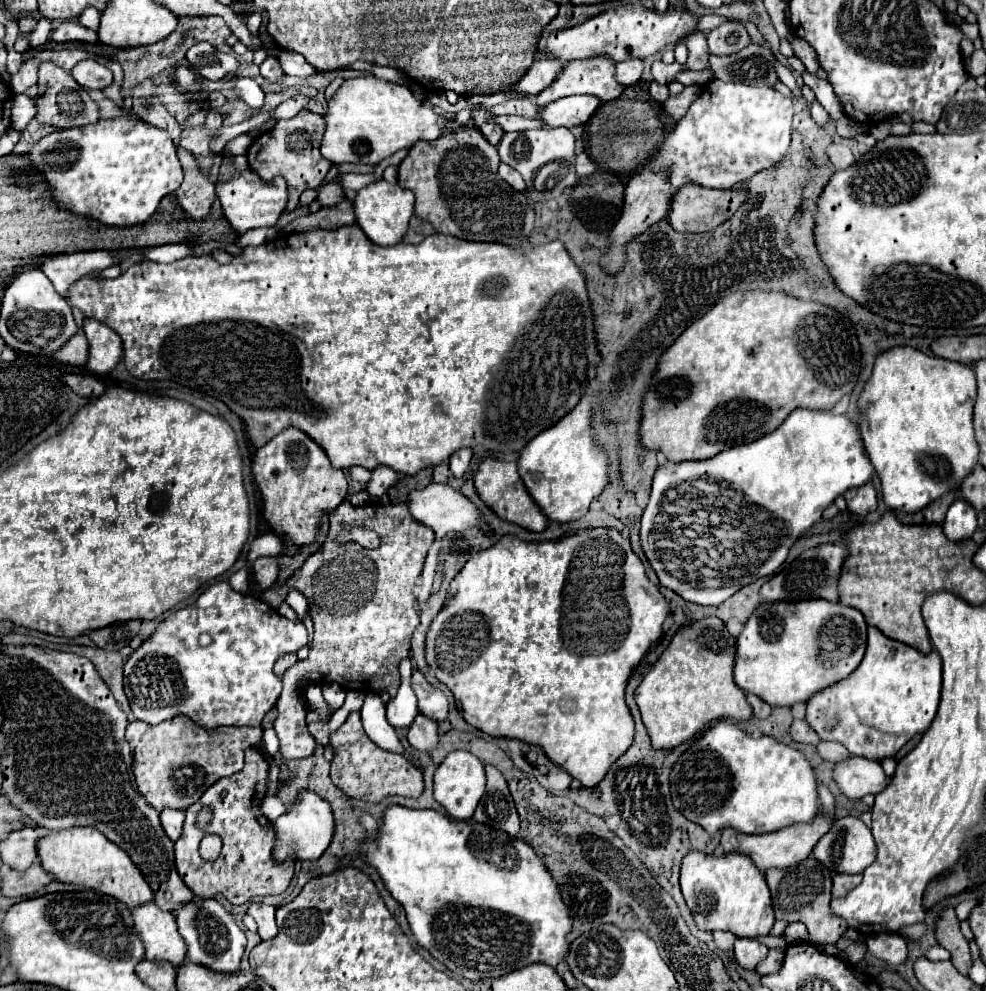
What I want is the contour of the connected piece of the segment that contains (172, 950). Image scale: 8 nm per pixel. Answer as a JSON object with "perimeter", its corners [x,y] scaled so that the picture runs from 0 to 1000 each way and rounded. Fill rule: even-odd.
{"perimeter":[[[143,913],[135,917],[137,937],[145,948],[147,966],[155,972],[173,972],[184,976],[190,968],[190,956],[180,939],[177,923],[163,919],[159,913]]]}

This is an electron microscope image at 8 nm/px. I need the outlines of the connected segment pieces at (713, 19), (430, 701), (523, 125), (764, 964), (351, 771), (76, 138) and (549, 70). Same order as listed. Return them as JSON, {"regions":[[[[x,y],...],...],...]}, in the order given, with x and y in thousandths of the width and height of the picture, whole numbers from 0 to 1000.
{"regions":[[[[713,15],[713,17],[707,21],[707,31],[717,31],[717,29],[723,29],[723,27],[727,27],[727,25],[735,23],[735,21],[739,21],[739,19],[729,17],[729,15]]],[[[419,675],[419,679],[417,679],[417,693],[425,707],[425,719],[429,719],[431,724],[435,724],[439,728],[449,728],[453,724],[453,719],[455,719],[453,703],[445,695],[435,691],[431,687],[431,683],[427,681],[427,677],[423,677],[423,675]]],[[[502,118],[502,124],[514,134],[514,132],[530,132],[541,128],[551,128],[547,120],[532,120],[532,118]]],[[[782,958],[780,964],[776,966],[776,970],[772,970],[768,974],[768,982],[770,984],[780,984],[784,980],[788,980],[792,976],[792,958]]],[[[356,717],[352,728],[336,740],[336,754],[340,764],[336,768],[336,786],[350,802],[374,810],[384,810],[395,802],[409,802],[423,806],[429,800],[429,780],[409,762],[384,756],[368,738],[364,717]]],[[[133,116],[119,120],[100,120],[98,124],[86,128],[72,128],[48,136],[31,150],[29,160],[44,175],[62,211],[90,217],[106,227],[119,227],[119,229],[133,229],[147,225],[157,215],[161,203],[167,197],[175,195],[186,183],[180,150],[171,134]]],[[[543,60],[541,66],[532,72],[532,76],[518,88],[518,92],[528,96],[545,96],[561,78],[565,78],[565,70],[569,70],[569,62],[557,62],[557,60]]]]}

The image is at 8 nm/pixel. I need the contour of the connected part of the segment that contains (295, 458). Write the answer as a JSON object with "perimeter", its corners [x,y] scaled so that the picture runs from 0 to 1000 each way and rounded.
{"perimeter":[[[299,431],[289,433],[259,455],[256,476],[267,502],[267,522],[291,552],[322,548],[326,522],[340,518],[354,491],[348,475],[336,471],[330,455]]]}

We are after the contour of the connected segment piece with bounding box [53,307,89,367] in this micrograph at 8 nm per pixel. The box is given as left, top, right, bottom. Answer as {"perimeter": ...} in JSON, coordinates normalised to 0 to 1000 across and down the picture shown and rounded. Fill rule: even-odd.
{"perimeter":[[[74,310],[74,318],[78,320],[80,336],[70,342],[70,348],[64,348],[64,350],[54,358],[54,364],[56,364],[56,366],[62,366],[62,368],[72,368],[72,370],[84,370],[84,368],[88,366],[88,360],[90,360],[90,346],[88,346],[88,342],[86,342],[84,332],[82,332],[84,316]]]}

